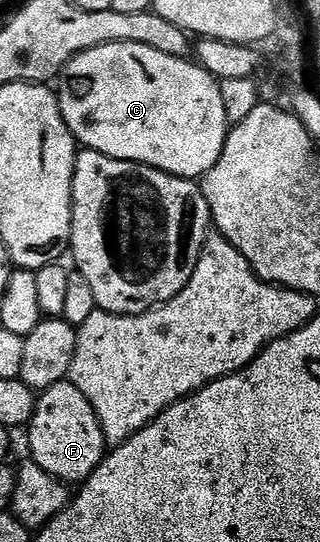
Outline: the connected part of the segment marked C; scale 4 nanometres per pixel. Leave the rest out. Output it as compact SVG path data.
M108 43L100 47L92 47L88 51L76 54L76 56L62 68L62 72L59 73L56 78L56 92L62 118L64 119L64 123L68 123L75 142L77 142L79 146L100 151L112 159L135 161L141 165L147 165L153 169L170 173L174 177L201 179L205 177L208 171L212 171L212 167L216 167L216 163L224 151L228 122L226 112L224 111L224 95L222 94L221 84L218 78L213 77L207 69L202 68L201 65L186 57L164 55L164 51L156 51L152 47L144 47L140 43Z

